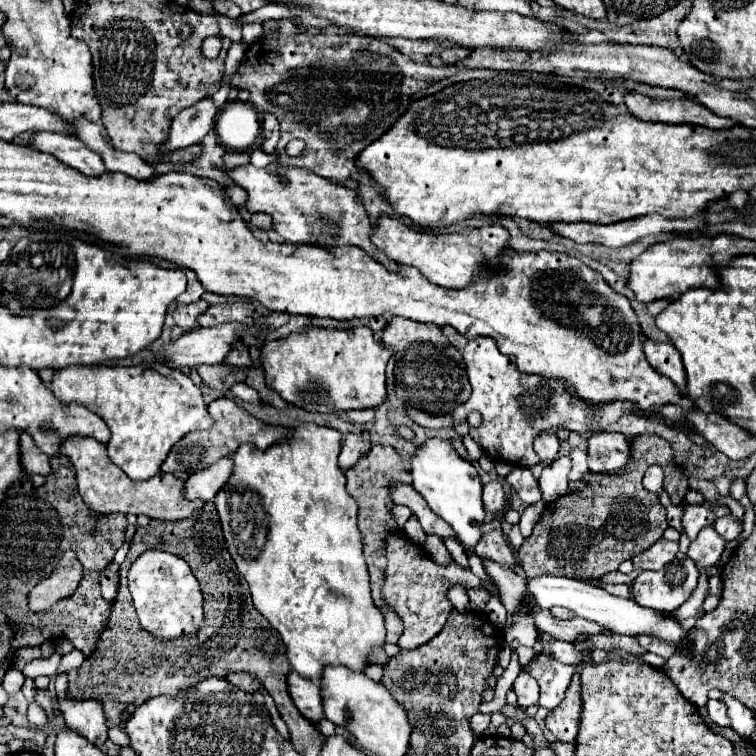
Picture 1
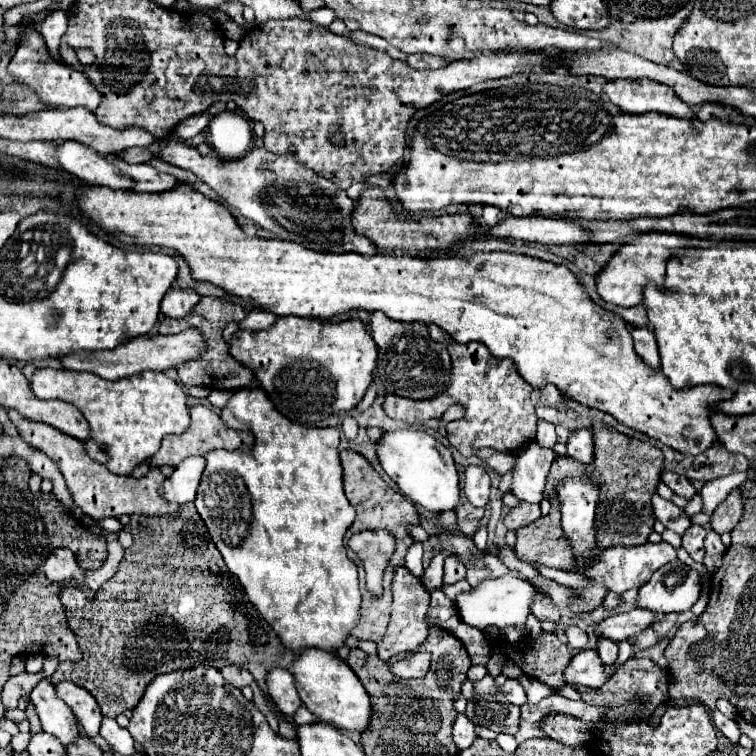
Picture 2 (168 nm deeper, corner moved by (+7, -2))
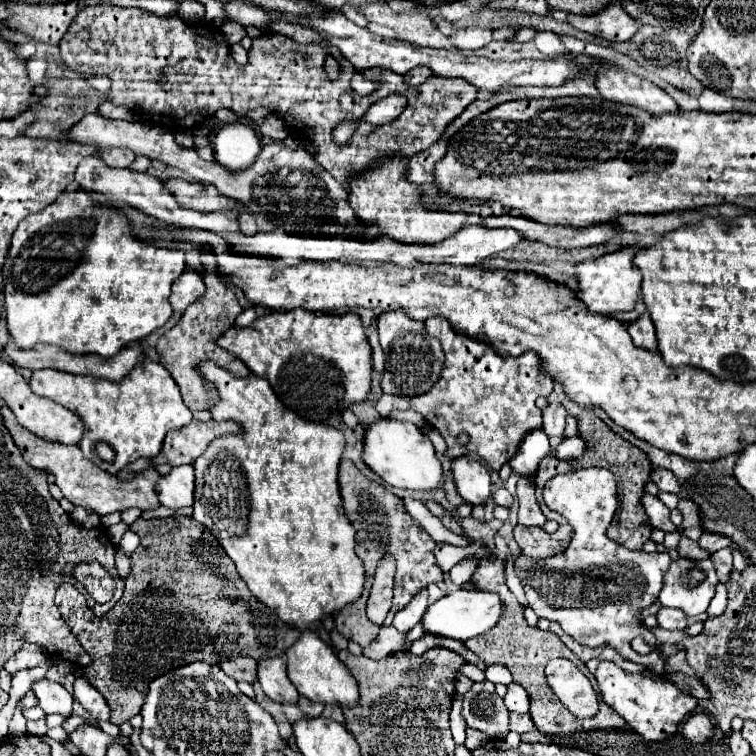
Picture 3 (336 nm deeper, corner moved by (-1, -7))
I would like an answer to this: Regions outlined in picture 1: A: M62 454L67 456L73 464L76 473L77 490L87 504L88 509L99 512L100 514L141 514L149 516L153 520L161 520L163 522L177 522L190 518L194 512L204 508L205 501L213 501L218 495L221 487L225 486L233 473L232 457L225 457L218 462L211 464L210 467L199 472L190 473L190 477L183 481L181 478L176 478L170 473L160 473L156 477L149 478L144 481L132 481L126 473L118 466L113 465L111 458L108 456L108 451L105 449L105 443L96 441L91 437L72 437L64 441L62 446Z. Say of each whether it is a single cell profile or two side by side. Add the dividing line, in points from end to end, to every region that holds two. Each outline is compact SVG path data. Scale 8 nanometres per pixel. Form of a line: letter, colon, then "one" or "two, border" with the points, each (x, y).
A: two, border (185, 481), (182, 488), (184, 496), (188, 499), (198, 498), (205, 500)

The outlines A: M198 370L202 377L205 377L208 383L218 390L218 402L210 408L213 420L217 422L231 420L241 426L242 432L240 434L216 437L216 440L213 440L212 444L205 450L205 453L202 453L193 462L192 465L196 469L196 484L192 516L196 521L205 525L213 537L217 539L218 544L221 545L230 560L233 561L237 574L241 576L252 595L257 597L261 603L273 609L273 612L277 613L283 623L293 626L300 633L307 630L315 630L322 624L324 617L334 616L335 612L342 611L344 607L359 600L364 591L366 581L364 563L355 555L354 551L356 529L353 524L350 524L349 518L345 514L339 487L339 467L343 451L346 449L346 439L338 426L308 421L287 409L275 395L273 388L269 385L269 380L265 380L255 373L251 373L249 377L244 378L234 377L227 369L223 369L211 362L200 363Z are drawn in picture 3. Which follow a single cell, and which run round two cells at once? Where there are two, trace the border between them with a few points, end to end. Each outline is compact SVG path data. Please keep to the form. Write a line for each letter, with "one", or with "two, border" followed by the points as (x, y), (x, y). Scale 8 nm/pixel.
A: one

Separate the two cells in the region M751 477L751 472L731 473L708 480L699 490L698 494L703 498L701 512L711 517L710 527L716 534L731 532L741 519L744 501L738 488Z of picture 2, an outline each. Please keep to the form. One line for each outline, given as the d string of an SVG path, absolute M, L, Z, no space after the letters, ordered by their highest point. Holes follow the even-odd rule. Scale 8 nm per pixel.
M751 472L731 473L705 482L705 485L698 493L703 498L701 512L704 512L707 516L712 516L713 511L725 501L731 491L738 489L741 484L744 484L751 477Z
M738 489L732 490L731 494L717 506L712 516L710 516L711 530L720 535L731 532L741 519L743 503L740 491Z

